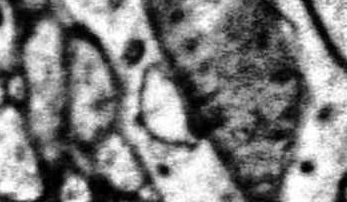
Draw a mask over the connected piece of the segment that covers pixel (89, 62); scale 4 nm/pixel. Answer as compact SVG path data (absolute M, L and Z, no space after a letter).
M89 36L71 37L66 43L68 130L82 142L93 144L115 129L120 114L120 87L108 56Z

